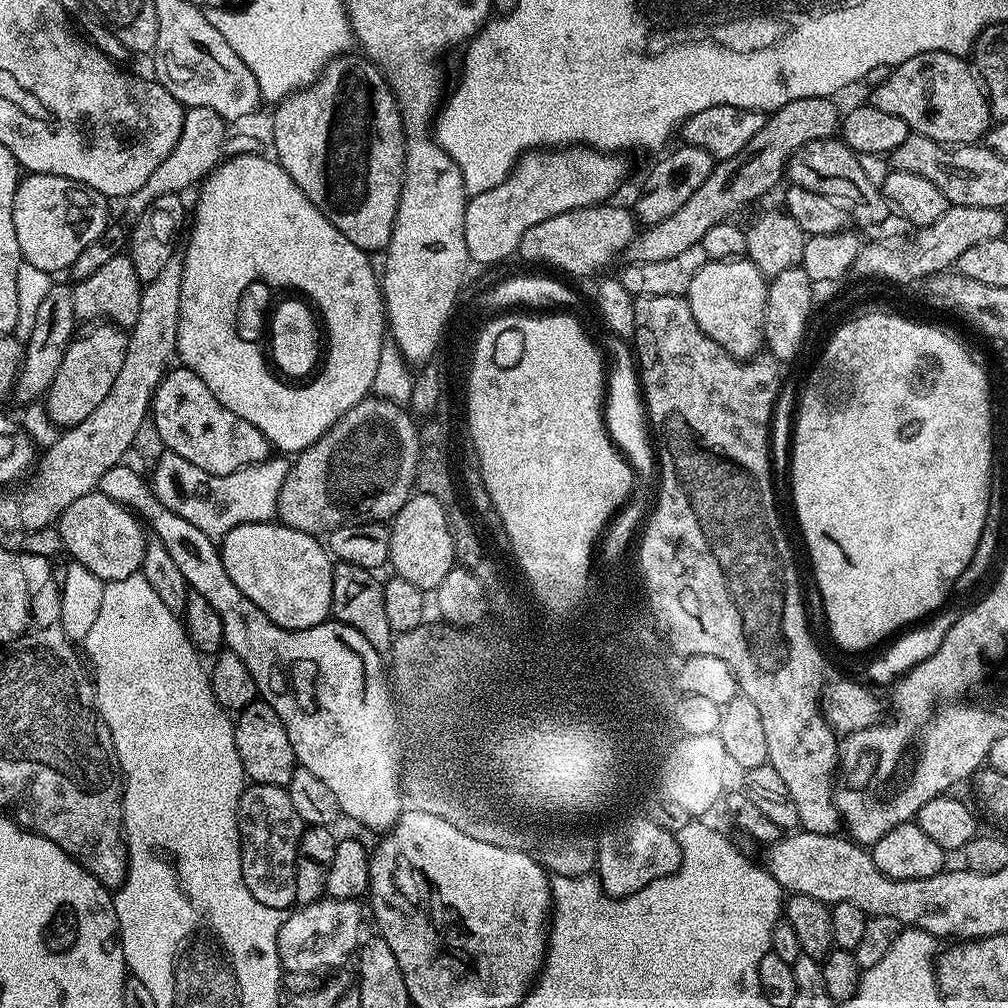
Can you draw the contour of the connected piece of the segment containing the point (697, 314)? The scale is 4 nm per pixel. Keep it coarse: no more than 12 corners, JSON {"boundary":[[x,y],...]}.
{"boundary":[[747,258],[709,260],[686,297],[726,354],[765,347],[768,280]]}

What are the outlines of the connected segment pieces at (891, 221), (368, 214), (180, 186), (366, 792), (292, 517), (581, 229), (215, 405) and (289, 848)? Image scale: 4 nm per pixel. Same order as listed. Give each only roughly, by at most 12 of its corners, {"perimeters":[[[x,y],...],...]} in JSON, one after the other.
{"perimeters":[[[839,138],[789,158],[786,176],[851,206],[869,241],[909,235],[908,221]],[[363,54],[275,105],[275,159],[387,249],[409,139]],[[185,109],[178,142],[123,204],[135,223],[154,199],[195,187],[220,162],[226,121]],[[128,462],[98,491],[166,546],[282,718],[375,834],[406,808],[386,664],[354,626],[283,628]],[[365,398],[291,461],[279,523],[391,521],[422,453],[408,410]],[[616,202],[554,214],[518,256],[592,276],[623,257],[638,221]],[[183,366],[160,379],[150,421],[167,451],[219,476],[270,445]],[[287,787],[238,802],[240,865],[262,906],[296,904],[305,827]]]}

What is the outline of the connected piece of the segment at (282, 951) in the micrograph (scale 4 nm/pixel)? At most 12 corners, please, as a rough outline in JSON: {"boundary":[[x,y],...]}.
{"boundary":[[321,898],[278,930],[285,973],[327,973],[353,959],[354,900]]}

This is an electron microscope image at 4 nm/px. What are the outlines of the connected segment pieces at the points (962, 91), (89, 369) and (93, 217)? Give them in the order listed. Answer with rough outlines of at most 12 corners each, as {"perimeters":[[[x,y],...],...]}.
{"perimeters":[[[918,54],[870,102],[945,146],[983,141],[994,120],[973,65]],[[128,332],[77,335],[48,387],[61,429],[90,418],[126,362]],[[25,175],[14,194],[23,263],[57,274],[110,223],[77,180]]]}

